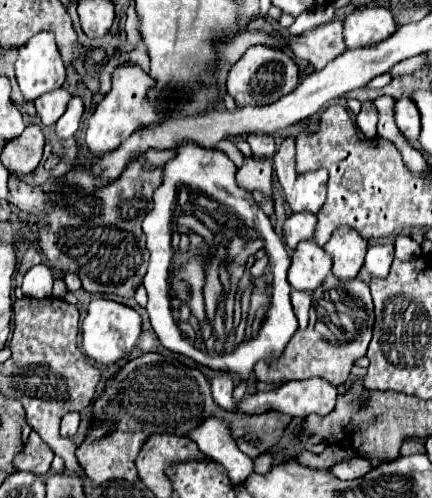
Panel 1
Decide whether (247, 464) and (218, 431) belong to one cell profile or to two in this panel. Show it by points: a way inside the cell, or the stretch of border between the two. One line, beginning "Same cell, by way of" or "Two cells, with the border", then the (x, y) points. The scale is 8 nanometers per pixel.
Same cell, by way of (229, 450)

